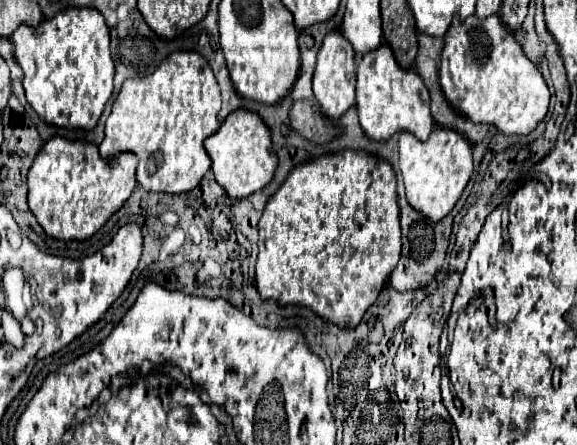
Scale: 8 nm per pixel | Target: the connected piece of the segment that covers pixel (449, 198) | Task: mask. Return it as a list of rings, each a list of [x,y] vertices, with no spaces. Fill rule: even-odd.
[[[435,127],[427,141],[419,141],[411,133],[403,131],[399,137],[399,167],[409,205],[437,223],[455,207],[473,175],[471,145],[461,133],[445,127]]]

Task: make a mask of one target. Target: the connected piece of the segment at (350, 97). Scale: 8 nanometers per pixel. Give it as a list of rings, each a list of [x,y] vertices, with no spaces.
[[[339,31],[329,33],[323,41],[323,47],[319,49],[313,75],[313,93],[323,113],[331,119],[339,119],[349,107],[355,105],[355,53],[351,51],[349,41]]]

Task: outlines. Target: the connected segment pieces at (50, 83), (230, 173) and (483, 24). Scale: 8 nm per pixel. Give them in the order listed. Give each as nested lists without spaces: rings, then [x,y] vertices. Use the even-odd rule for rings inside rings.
[[[91,7],[67,9],[39,27],[21,25],[11,35],[17,63],[23,69],[27,103],[37,115],[59,127],[93,129],[113,93],[115,65],[109,53],[109,27],[101,13]]]
[[[245,109],[233,111],[219,127],[215,135],[211,135],[205,141],[205,149],[213,161],[211,171],[215,175],[215,181],[225,189],[225,193],[231,199],[245,199],[257,191],[261,191],[275,173],[277,167],[277,155],[271,145],[271,133],[263,119]]]
[[[471,15],[463,23],[455,23],[449,33],[445,35],[445,47],[441,53],[441,67],[439,67],[439,83],[449,99],[449,103],[459,109],[465,117],[473,119],[473,123],[487,123],[495,125],[503,135],[529,135],[537,123],[543,121],[549,109],[549,87],[541,77],[539,69],[523,55],[521,45],[515,37],[503,27],[497,15],[489,19],[477,19]]]

